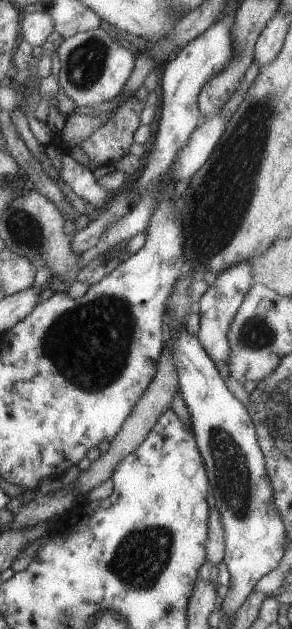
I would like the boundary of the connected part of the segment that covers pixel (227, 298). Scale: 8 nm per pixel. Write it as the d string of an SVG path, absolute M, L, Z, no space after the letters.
M245 260L241 264L235 264L233 268L223 270L217 274L215 282L209 287L207 292L198 300L196 310L200 316L200 328L198 332L198 341L205 349L205 352L212 358L213 362L224 361L228 359L231 348L227 340L229 326L241 306L245 293L251 288L251 277L253 276L252 260Z

